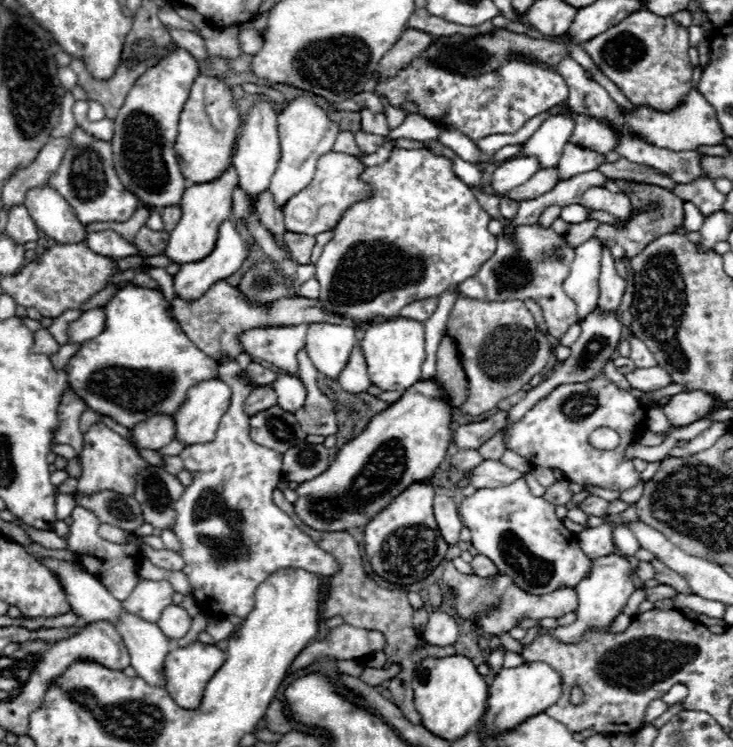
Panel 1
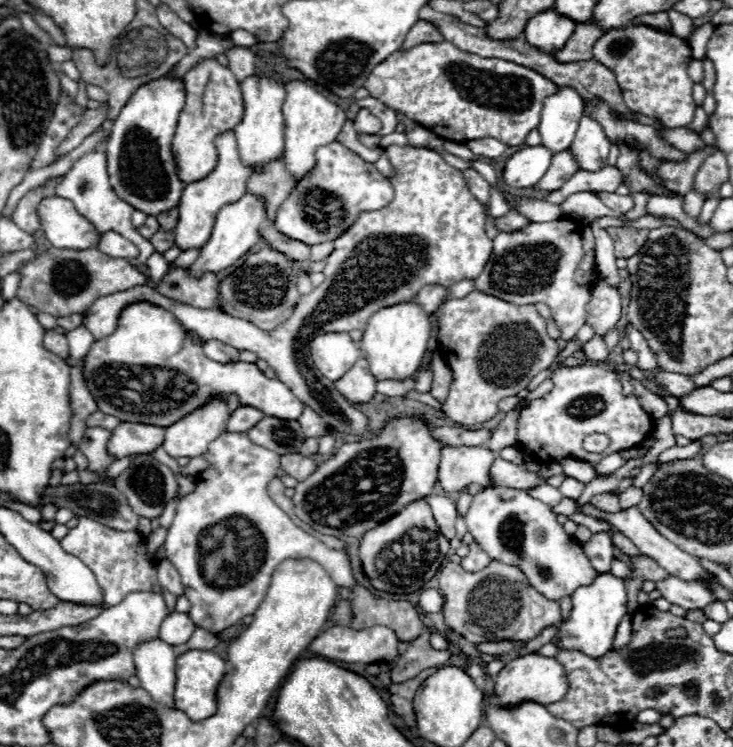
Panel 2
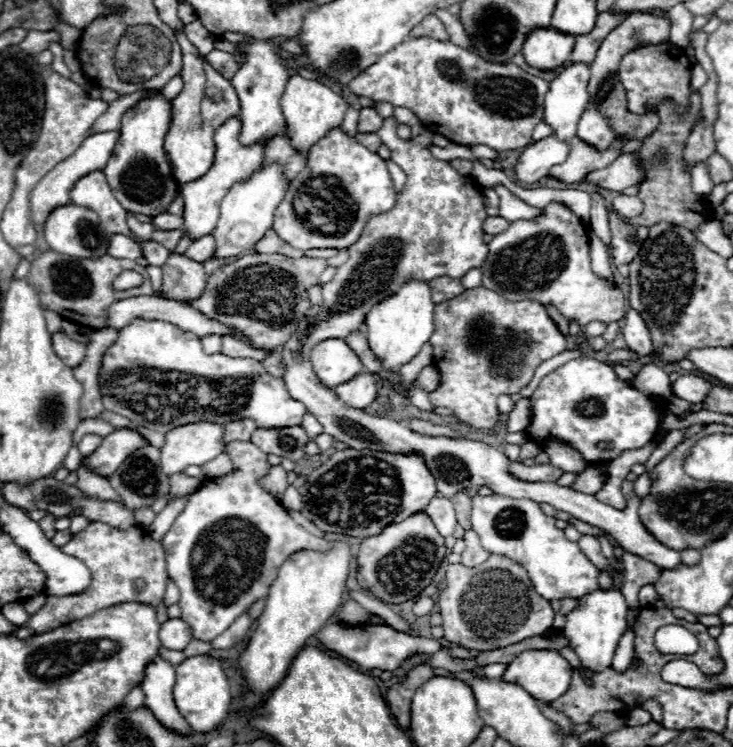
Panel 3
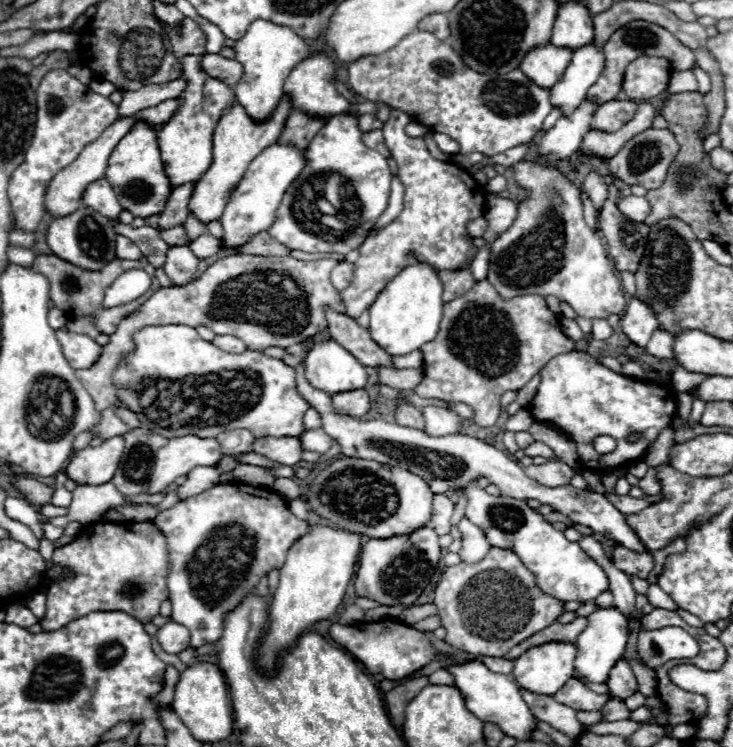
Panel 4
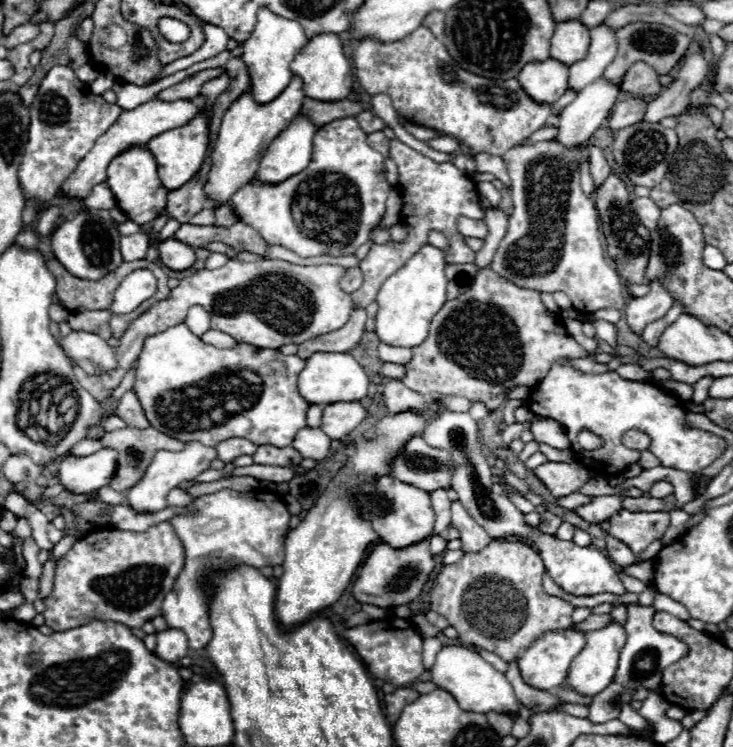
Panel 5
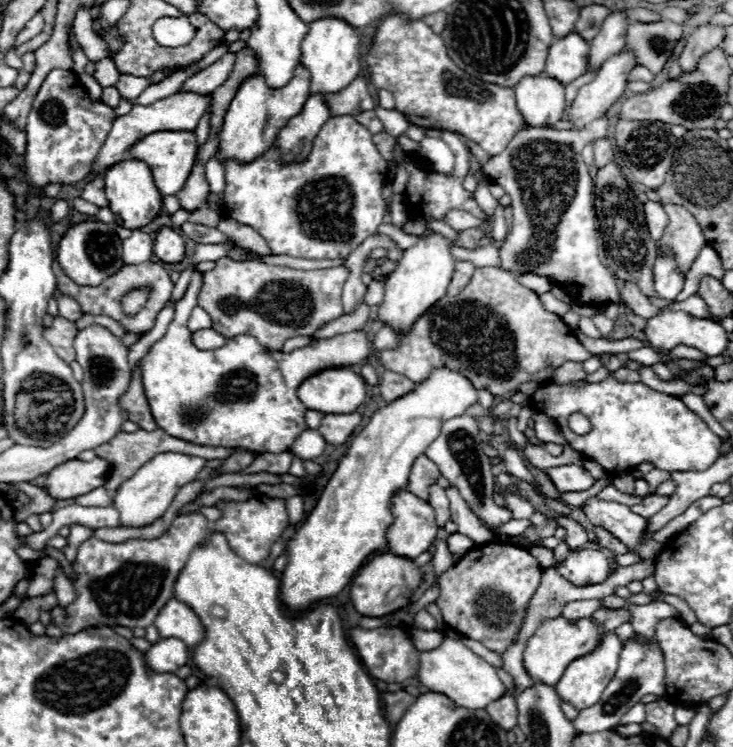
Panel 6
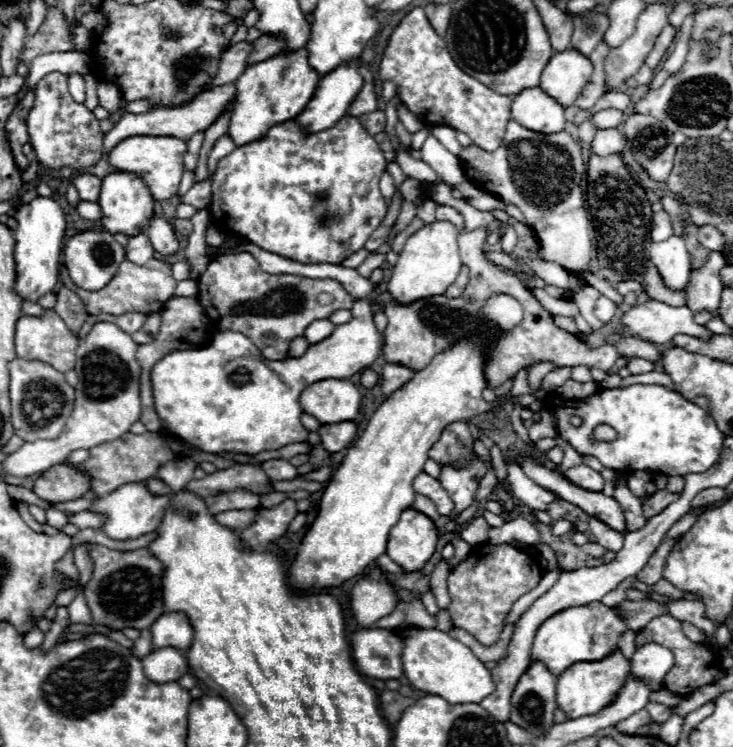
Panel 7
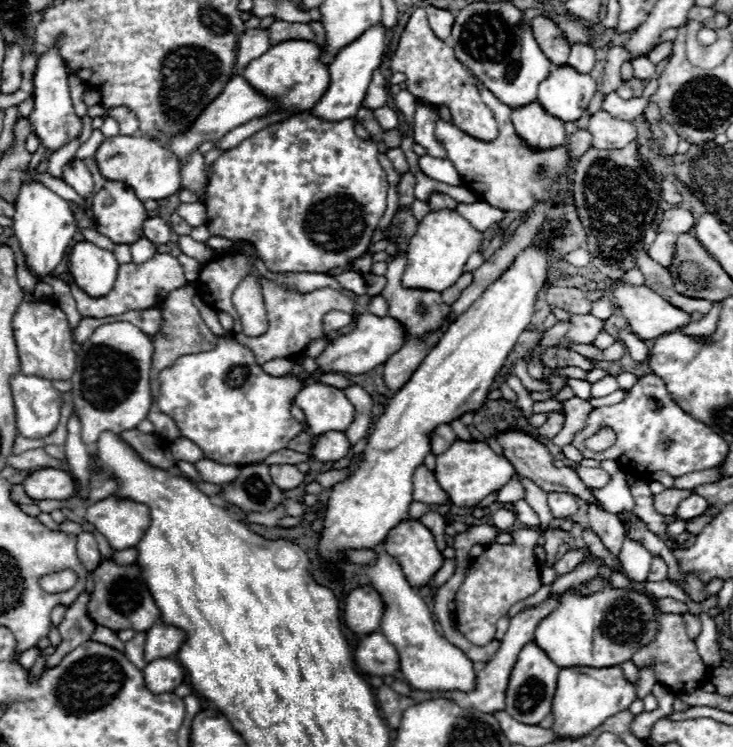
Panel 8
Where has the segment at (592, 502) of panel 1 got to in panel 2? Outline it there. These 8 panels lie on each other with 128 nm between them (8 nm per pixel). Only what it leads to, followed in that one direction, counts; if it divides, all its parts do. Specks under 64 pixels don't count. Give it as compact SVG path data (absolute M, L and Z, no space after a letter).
M598 494L592 498L594 506L598 506L600 510L620 510L620 502L618 502L618 494Z

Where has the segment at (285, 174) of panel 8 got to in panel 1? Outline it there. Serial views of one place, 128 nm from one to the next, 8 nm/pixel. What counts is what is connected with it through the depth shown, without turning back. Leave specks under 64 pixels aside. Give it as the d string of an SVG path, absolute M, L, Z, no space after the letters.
M328 152L318 160L318 170L314 176L314 182L294 194L286 206L284 206L284 224L286 230L296 232L296 234L308 234L316 236L326 230L334 230L336 224L340 222L342 214L358 200L364 196L372 196L370 184L364 184L360 180L360 174L366 170L366 166L350 154L342 152Z

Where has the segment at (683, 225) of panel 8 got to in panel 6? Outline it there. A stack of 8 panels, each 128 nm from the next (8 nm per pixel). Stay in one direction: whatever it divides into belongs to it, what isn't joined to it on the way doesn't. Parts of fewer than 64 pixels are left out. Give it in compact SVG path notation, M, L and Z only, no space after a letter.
M648 200L644 204L644 210L646 210L646 224L648 224L648 230L650 230L650 236L654 240L660 240L664 230L666 230L666 224L668 224L668 216L666 216L662 204Z

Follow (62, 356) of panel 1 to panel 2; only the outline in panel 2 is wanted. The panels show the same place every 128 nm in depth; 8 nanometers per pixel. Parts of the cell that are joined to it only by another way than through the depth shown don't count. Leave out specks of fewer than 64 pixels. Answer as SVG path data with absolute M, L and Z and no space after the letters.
M78 326L72 332L66 334L68 342L70 342L70 360L68 364L78 362L80 358L84 358L94 342L94 336L90 334L90 330L86 330L86 326Z

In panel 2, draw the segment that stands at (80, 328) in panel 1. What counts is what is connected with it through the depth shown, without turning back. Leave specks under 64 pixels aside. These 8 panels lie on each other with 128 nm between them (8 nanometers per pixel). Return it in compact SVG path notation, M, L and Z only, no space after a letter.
M386 148L386 156L396 170L396 176L390 178L394 202L380 212L360 214L358 222L354 222L342 238L334 240L334 252L326 258L326 280L316 286L312 294L298 300L294 314L278 326L278 330L258 330L258 326L222 314L220 310L202 310L174 302L148 286L134 290L150 292L126 290L98 298L82 324L100 340L116 330L118 318L128 304L148 302L160 306L172 312L186 332L196 332L204 340L222 340L236 350L250 350L266 360L278 380L282 380L302 404L318 412L332 432L370 438L374 432L368 432L368 418L346 402L332 382L314 366L306 366L312 338L328 332L364 330L376 310L412 300L426 284L452 286L464 278L478 278L492 254L492 240L486 236L486 210L468 190L460 170L444 162L440 154L424 148Z

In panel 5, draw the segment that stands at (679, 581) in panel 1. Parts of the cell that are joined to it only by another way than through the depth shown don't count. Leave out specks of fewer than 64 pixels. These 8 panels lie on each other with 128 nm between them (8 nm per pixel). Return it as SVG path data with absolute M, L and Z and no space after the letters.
M606 534L606 550L608 550L608 558L610 558L612 562L620 564L622 568L624 568L624 566L638 564L634 552L632 552L624 542L620 542L618 538L614 538L614 536L610 536L610 534Z

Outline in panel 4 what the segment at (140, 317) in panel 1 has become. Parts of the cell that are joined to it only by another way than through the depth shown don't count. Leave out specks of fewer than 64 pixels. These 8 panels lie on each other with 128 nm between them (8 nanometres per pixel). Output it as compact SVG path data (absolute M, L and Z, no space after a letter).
M174 324L142 328L138 334L134 334L134 344L134 354L126 356L126 362L122 362L122 366L114 374L114 386L118 386L118 398L122 400L122 404L130 406L148 430L154 430L164 438L186 434L216 438L220 432L228 432L234 428L246 428L256 438L284 438L300 436L304 432L302 418L310 404L296 390L296 368L284 364L282 360L270 358L258 350L246 350L242 354L222 352L214 344L202 340L192 326Z

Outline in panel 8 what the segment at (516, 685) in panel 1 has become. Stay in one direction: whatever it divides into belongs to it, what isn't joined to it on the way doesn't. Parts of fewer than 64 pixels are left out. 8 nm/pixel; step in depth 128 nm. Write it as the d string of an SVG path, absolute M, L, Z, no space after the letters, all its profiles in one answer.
M572 586L560 598L556 610L540 620L534 640L560 668L610 668L630 660L642 646L656 638L658 616L660 612L654 600L640 590L610 586L594 594L578 594L578 586Z

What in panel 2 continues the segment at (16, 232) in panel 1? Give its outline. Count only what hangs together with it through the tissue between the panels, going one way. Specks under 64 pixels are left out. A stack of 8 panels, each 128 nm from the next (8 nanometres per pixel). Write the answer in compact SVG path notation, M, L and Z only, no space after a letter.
M56 176L56 178L50 178L46 180L44 184L40 184L38 188L30 190L16 206L14 210L14 222L18 222L18 226L22 226L22 230L26 232L36 232L40 230L40 218L38 218L38 210L36 206L44 200L44 198L50 198L50 196L56 196L56 186L62 182L64 176Z

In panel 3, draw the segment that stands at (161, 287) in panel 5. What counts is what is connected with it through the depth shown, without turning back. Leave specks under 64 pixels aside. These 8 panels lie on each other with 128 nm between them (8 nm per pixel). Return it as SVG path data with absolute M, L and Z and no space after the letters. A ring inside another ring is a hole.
M48 250L32 262L28 278L30 278L30 282L34 282L34 286L38 286L38 290L42 290L42 304L48 310L58 312L62 318L66 318L70 322L76 322L80 326L90 326L92 330L106 328L108 308L114 302L118 302L122 298L154 294L144 266L138 266L134 260L112 258L108 254L102 256L102 258L90 260L90 258L70 258L70 256L54 252L54 250ZM124 270L138 270L144 276L144 282L138 288L132 288L132 290L126 290L126 292L114 292L112 282Z

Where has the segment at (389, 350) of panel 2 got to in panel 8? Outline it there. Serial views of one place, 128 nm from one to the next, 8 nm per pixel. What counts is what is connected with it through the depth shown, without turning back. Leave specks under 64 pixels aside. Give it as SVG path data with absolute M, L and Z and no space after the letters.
M430 210L418 226L418 234L410 240L408 246L408 266L402 276L404 286L414 286L422 290L446 290L452 286L464 272L464 264L470 254L478 252L482 246L484 234L476 230L464 216L456 210Z

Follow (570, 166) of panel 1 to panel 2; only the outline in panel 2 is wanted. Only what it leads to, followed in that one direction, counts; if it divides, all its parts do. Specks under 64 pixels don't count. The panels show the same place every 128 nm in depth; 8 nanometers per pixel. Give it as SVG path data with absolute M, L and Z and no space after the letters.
M582 116L578 134L574 136L574 142L570 146L570 150L574 150L574 156L578 158L580 168L600 170L602 166L606 166L610 146L612 142L606 138L602 126L590 116Z

